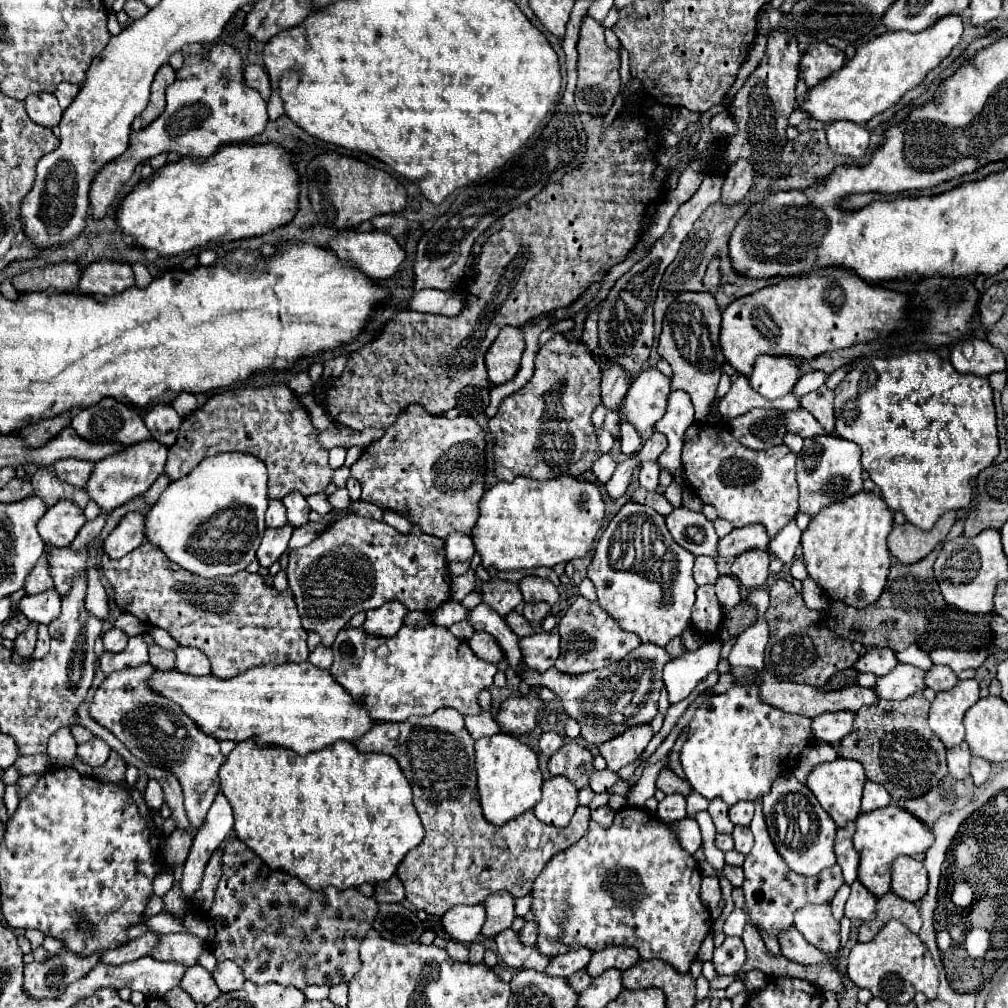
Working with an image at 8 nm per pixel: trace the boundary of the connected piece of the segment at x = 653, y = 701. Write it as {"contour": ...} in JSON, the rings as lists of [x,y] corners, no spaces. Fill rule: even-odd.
{"contour":[[[640,644],[636,650],[628,652],[628,656],[624,656],[624,660],[620,660],[618,664],[608,666],[608,668],[598,670],[598,672],[588,672],[588,674],[580,674],[580,676],[564,676],[556,668],[550,668],[544,674],[538,674],[530,668],[520,668],[518,678],[520,678],[520,682],[542,684],[542,686],[548,686],[550,690],[554,690],[558,694],[558,698],[562,700],[566,714],[580,722],[584,740],[588,744],[602,744],[602,742],[622,734],[628,726],[646,724],[656,716],[656,712],[658,712],[658,694],[660,694],[660,686],[662,686],[662,668],[668,660],[670,660],[670,656],[666,654],[664,648],[656,648],[656,644]]]}

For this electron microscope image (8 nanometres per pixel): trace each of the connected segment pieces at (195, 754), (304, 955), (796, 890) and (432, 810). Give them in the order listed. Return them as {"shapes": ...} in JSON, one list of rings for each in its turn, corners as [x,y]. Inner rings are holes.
{"shapes":[[[[150,662],[136,668],[112,672],[100,684],[90,704],[90,716],[98,724],[106,726],[120,742],[124,742],[124,746],[138,760],[174,772],[184,792],[184,808],[188,820],[194,828],[198,828],[214,796],[220,792],[218,770],[224,764],[224,756],[220,752],[220,742],[214,736],[200,732],[200,728],[196,728],[196,722],[180,712],[180,706],[148,688],[148,680],[152,680],[154,672],[158,672],[158,668],[154,668]]],[[[232,838],[232,840],[226,840],[224,846],[220,848],[222,850],[222,878],[218,882],[218,888],[216,888],[216,896],[214,896],[214,906],[208,914],[208,928],[210,928],[210,934],[206,938],[210,950],[214,952],[216,960],[218,962],[224,962],[224,960],[232,960],[236,962],[242,970],[244,970],[244,976],[246,980],[250,982],[256,982],[256,984],[268,984],[268,982],[278,982],[282,986],[296,986],[298,990],[304,990],[306,986],[312,986],[312,984],[320,984],[320,986],[336,986],[336,984],[350,984],[352,982],[352,976],[356,976],[356,972],[360,970],[360,940],[364,940],[364,936],[372,930],[372,924],[374,924],[374,918],[376,918],[376,912],[378,912],[378,902],[374,896],[364,896],[362,892],[358,892],[356,888],[350,888],[350,890],[336,890],[334,886],[328,886],[324,890],[310,890],[304,882],[300,882],[296,876],[290,876],[288,872],[284,870],[270,870],[258,856],[256,852],[252,852],[242,840],[238,838]]],[[[760,798],[754,802],[756,804],[756,812],[750,824],[750,830],[754,832],[754,848],[752,852],[746,856],[742,870],[744,870],[744,884],[742,884],[742,892],[744,892],[744,908],[734,908],[726,922],[724,922],[724,934],[728,936],[742,936],[746,922],[758,926],[758,930],[762,930],[764,934],[772,934],[772,936],[780,936],[782,932],[786,932],[788,928],[794,926],[794,912],[796,908],[804,908],[804,904],[828,904],[832,902],[836,890],[844,884],[842,878],[842,870],[838,864],[834,864],[832,868],[820,872],[814,878],[806,878],[800,874],[790,872],[788,864],[784,864],[784,860],[780,860],[780,854],[776,852],[766,824],[764,824],[764,816],[762,816],[762,802]]],[[[440,708],[430,716],[412,716],[404,722],[378,722],[366,736],[354,742],[360,752],[382,752],[398,760],[406,780],[414,792],[414,806],[424,826],[424,840],[418,844],[398,866],[398,878],[406,888],[406,898],[418,908],[426,910],[428,914],[442,916],[450,908],[458,904],[476,904],[482,902],[488,892],[508,890],[512,896],[524,896],[532,892],[532,884],[536,876],[544,870],[548,860],[568,848],[570,844],[578,842],[588,826],[590,826],[590,808],[578,806],[572,822],[564,828],[548,826],[536,818],[532,810],[520,814],[516,820],[510,820],[504,826],[494,826],[484,820],[480,798],[478,798],[478,784],[476,784],[476,756],[474,756],[474,738],[464,726],[464,718],[454,708]]]]}

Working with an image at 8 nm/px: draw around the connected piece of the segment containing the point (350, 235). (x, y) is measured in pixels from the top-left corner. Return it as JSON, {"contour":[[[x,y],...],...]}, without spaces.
{"contour":[[[346,232],[334,236],[332,250],[340,260],[354,264],[376,282],[390,280],[406,260],[406,250],[396,238],[382,232]]]}

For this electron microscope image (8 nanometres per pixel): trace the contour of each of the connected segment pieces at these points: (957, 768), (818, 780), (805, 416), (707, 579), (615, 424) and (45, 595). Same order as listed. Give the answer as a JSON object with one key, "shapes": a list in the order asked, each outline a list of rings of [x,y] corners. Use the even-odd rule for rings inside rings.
{"shapes":[[[[962,742],[948,750],[948,770],[954,778],[968,778],[970,776],[970,750],[968,744]]],[[[836,758],[834,762],[816,766],[806,780],[806,786],[816,794],[818,802],[832,816],[838,828],[844,828],[848,822],[854,822],[860,816],[860,800],[862,800],[864,784],[866,784],[864,766],[848,758]]],[[[804,408],[794,410],[794,412],[782,412],[782,418],[784,418],[784,424],[786,424],[786,432],[788,434],[798,434],[802,438],[816,436],[816,434],[830,434]]],[[[706,556],[696,558],[696,564],[694,564],[694,580],[696,580],[696,584],[698,586],[714,584],[716,578],[718,578],[716,560],[714,558],[706,558]]],[[[606,408],[606,416],[605,421],[603,424],[604,429],[608,429],[610,433],[612,433],[618,440],[621,436],[621,424],[618,422],[620,421],[618,414],[612,414],[616,413]]],[[[48,590],[36,596],[24,596],[20,600],[22,614],[32,622],[44,622],[50,624],[60,616],[60,594],[56,590]]]]}

